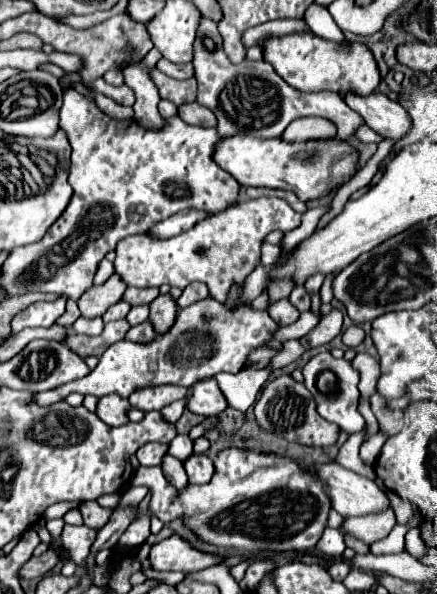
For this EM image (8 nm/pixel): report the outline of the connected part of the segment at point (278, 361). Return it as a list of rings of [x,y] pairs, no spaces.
[[[286,340],[286,342],[284,342],[284,350],[278,352],[278,354],[270,360],[270,364],[268,364],[266,368],[268,368],[270,372],[274,372],[274,370],[278,370],[278,368],[284,368],[286,364],[298,360],[298,358],[304,354],[304,350],[306,350],[306,348],[300,344],[300,340]]]

